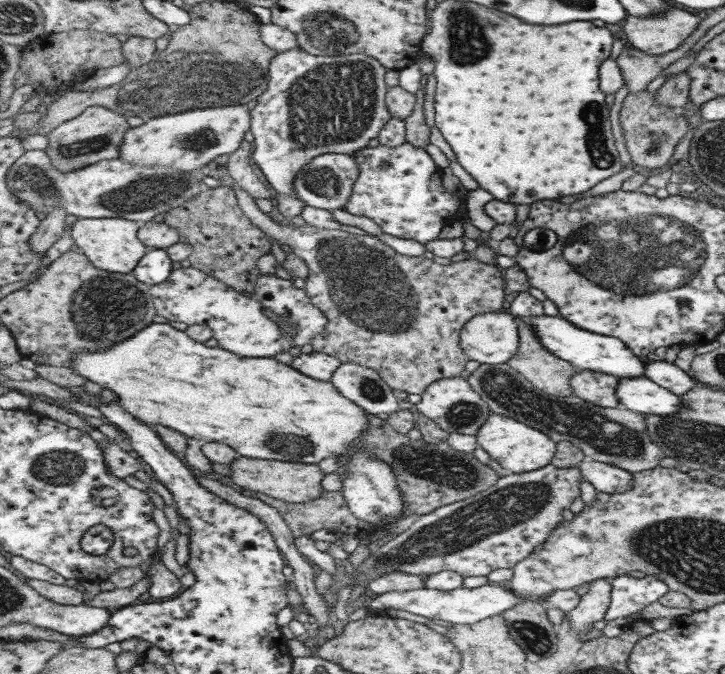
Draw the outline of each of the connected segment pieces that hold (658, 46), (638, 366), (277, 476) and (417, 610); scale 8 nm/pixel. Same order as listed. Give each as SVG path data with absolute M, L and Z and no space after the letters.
M669 7L651 17L627 16L622 30L626 44L645 53L659 55L669 52L695 30L702 16Z
M560 314L557 316L531 317L529 322L535 327L537 335L541 337L543 345L549 351L554 352L563 360L572 362L577 369L607 373L616 379L643 376L646 364L638 356L635 356L618 337L589 332L587 329L579 328L578 325L563 318Z
M239 456L230 464L230 469L232 471L230 478L239 487L261 492L282 501L307 503L325 493L325 490L321 487L325 472L319 464L290 463Z
M488 582L476 588L456 588L454 591L435 590L426 586L410 591L391 591L377 594L369 605L376 610L385 612L387 609L405 610L411 614L424 616L425 618L436 618L457 624L475 624L484 621L486 618L502 614L506 610L524 602L523 598L515 590L505 590L501 584Z

